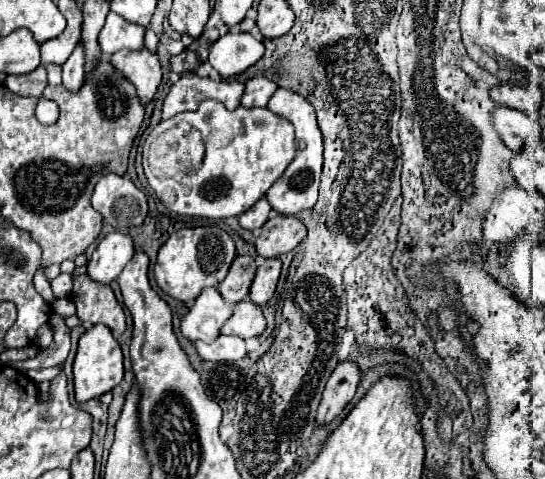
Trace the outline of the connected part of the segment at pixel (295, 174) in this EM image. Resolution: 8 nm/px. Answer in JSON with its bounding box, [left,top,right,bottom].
[267,87,323,215]

